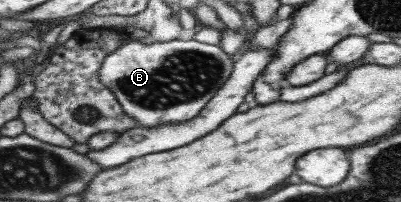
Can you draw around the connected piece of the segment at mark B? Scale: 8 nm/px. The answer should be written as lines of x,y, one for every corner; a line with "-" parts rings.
127,39
101,61
98,74
99,83
107,87
123,112
142,127
151,128
168,122
185,122
199,114
199,110
219,90
231,74
233,60
220,47
203,44
196,40
170,40
169,42
142,43

